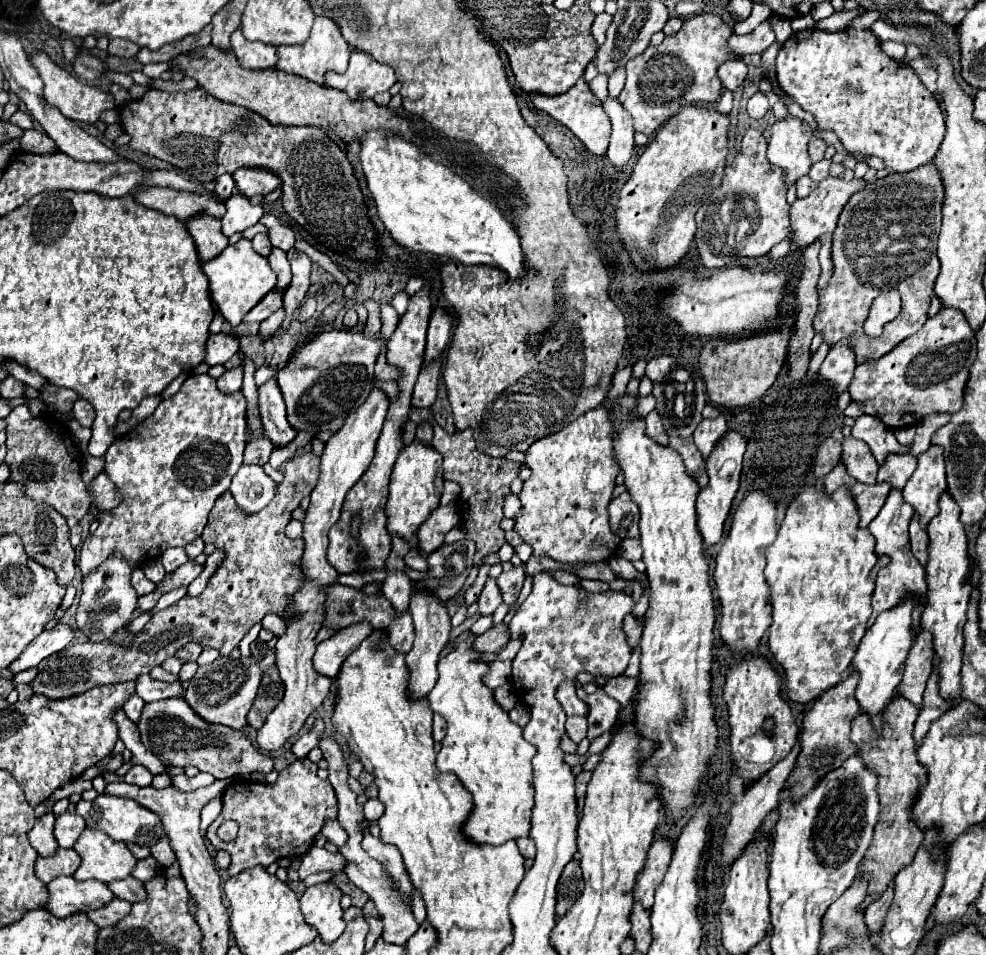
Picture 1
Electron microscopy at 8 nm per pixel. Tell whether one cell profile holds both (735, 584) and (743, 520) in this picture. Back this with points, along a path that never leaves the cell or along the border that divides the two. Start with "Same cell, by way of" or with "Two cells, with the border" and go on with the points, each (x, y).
Same cell, by way of (737, 552)

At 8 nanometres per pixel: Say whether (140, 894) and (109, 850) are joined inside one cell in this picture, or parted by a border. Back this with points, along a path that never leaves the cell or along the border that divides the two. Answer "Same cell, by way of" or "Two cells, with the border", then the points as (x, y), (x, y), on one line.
Two cells, with the border (108, 884), (112, 881), (127, 879), (129, 876), (132, 876)

